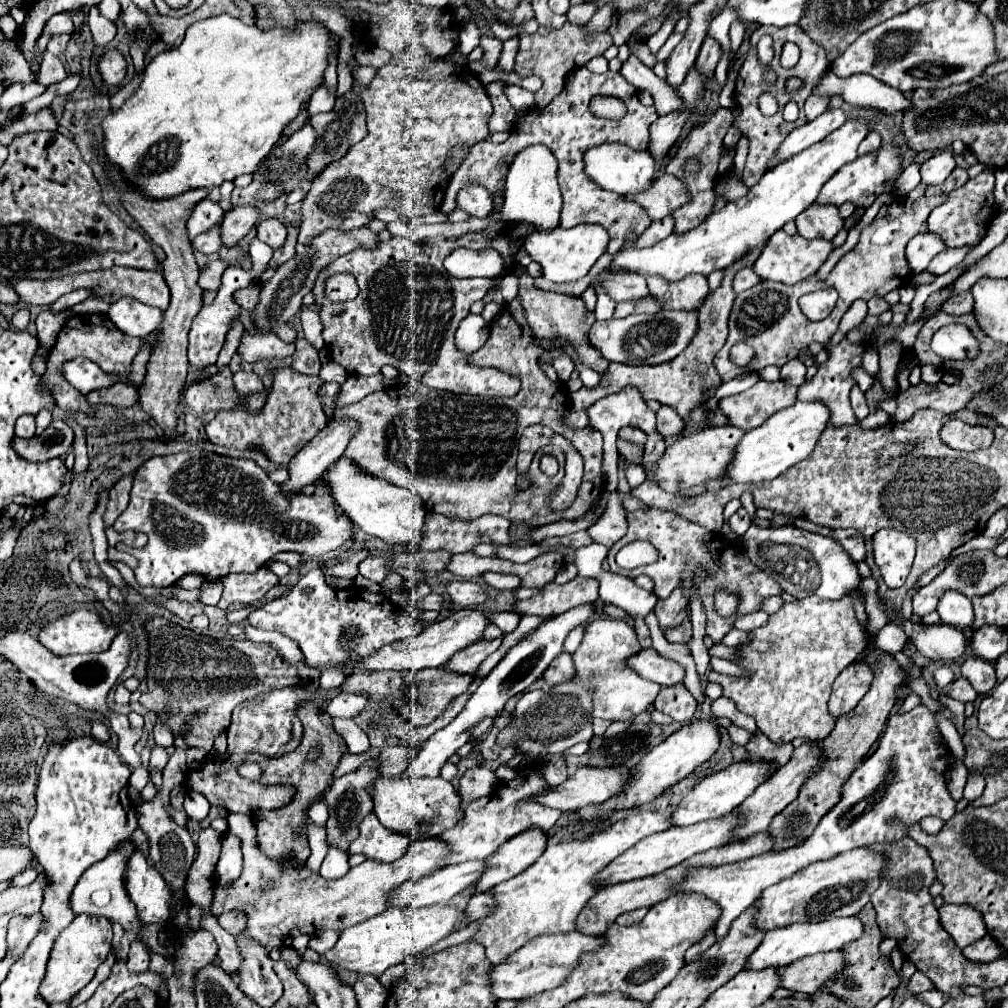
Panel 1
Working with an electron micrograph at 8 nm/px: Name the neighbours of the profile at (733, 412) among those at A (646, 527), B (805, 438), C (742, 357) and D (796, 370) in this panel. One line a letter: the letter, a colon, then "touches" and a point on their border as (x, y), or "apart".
A: apart
B: touches (770, 417)
C: apart
D: touches (788, 383)

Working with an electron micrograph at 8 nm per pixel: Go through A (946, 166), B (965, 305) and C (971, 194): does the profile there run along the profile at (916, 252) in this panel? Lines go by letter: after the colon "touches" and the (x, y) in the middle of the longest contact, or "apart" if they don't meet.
A: apart
B: apart
C: touches (939, 236)

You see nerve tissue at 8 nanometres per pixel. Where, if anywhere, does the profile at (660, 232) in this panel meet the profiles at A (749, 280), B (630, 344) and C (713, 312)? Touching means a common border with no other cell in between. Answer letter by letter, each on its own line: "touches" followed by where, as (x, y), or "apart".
A: apart
B: apart
C: apart

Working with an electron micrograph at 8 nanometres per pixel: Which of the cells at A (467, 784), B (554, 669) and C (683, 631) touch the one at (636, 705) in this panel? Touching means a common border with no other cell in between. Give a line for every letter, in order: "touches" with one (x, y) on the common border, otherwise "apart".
A: apart
B: touches (573, 664)
C: apart

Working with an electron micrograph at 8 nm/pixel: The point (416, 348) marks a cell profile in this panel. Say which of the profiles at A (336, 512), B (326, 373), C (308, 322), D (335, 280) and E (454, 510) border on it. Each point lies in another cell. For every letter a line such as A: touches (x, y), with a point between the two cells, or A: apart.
A: apart
B: touches (340, 366)
C: touches (321, 328)
D: touches (345, 300)
E: touches (483, 396)

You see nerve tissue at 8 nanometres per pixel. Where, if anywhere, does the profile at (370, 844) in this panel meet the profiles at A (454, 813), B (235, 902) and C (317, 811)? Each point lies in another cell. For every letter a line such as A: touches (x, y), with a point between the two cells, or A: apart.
A: touches (390, 829)
B: touches (394, 859)
C: apart

